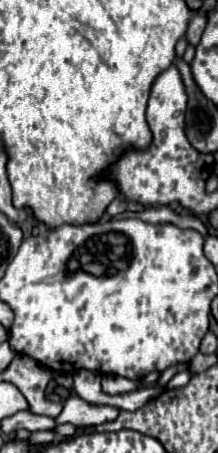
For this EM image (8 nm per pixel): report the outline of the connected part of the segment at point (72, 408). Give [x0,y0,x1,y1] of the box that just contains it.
[57,392,119,426]

